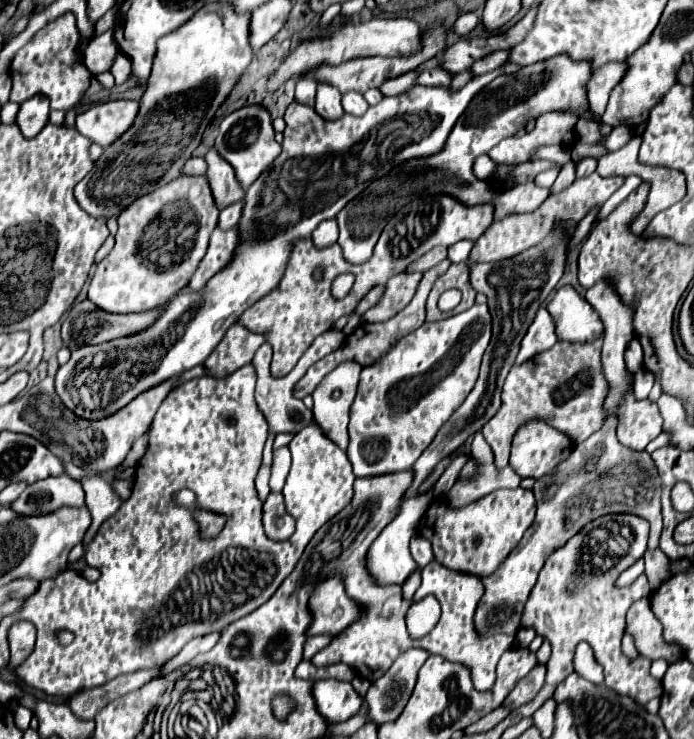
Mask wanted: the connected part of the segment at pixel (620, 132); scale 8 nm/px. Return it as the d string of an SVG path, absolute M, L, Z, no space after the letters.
M619 125L619 127L615 127L615 129L611 131L611 135L607 137L605 147L607 147L609 151L617 151L617 149L623 147L631 137L633 137L633 131L631 131L627 125Z

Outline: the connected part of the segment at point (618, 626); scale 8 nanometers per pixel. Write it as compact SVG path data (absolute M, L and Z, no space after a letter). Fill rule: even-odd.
M605 515L601 519L595 519L593 531L587 529L587 573L581 569L581 543L583 543L581 533L573 535L563 547L555 550L547 558L539 572L533 595L525 603L523 627L525 629L531 627L531 629L535 629L537 635L547 639L551 643L553 653L551 653L549 661L545 663L545 667L547 667L545 685L541 687L541 691L537 693L537 697L531 703L523 705L513 715L531 717L549 697L553 697L555 687L567 675L571 675L575 671L573 655L575 655L577 643L581 643L581 641L591 645L597 662L607 671L607 687L609 689L613 689L619 695L627 695L641 705L645 705L653 697L661 697L661 693L663 693L661 681L653 679L649 673L651 661L641 655L635 659L629 659L621 651L621 639L625 633L625 613L643 595L619 593L619 589L615 585L617 575L623 571L623 567L619 569L617 559L621 559L621 561L625 559L625 569L631 567L637 559L641 559L645 553L645 547L647 547L647 535L649 535L649 523L637 515ZM613 535L617 535L621 541L617 541ZM609 551L611 551L611 561L607 563ZM611 563L617 563L617 571Z

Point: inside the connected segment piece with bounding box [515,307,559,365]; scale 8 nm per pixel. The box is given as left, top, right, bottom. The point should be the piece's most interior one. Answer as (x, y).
(541, 336)

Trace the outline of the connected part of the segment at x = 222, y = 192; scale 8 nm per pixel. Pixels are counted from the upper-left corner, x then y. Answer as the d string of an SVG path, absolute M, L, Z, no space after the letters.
M213 147L207 151L205 161L209 165L207 181L209 181L209 187L213 191L217 207L223 209L227 205L239 201L243 197L243 189L235 177L233 167Z

